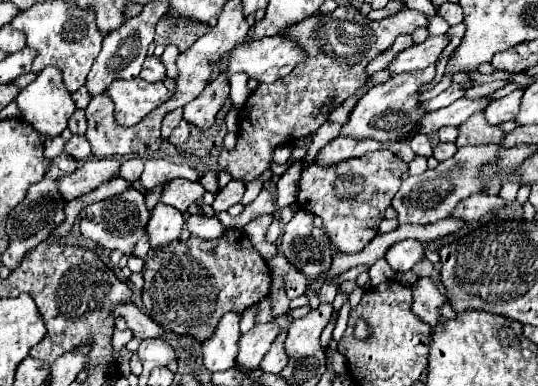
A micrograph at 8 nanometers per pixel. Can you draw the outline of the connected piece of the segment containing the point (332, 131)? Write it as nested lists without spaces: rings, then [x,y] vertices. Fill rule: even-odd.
[[[325,122],[314,134],[313,141],[309,147],[304,160],[304,166],[302,169],[306,168],[308,164],[314,161],[318,152],[330,141],[338,137],[341,125],[336,124],[327,124]]]

